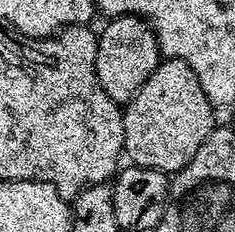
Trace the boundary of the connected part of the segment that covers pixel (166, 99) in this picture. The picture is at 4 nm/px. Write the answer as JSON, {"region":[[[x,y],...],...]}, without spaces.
{"region":[[[160,60],[141,91],[123,109],[123,151],[126,160],[146,169],[174,175],[197,155],[201,143],[216,128],[216,110],[201,91],[201,79],[184,61]]]}

